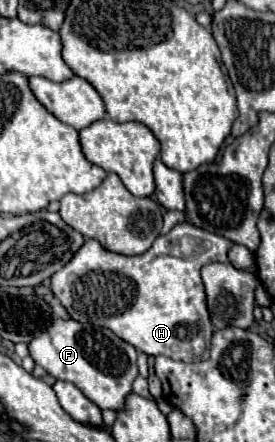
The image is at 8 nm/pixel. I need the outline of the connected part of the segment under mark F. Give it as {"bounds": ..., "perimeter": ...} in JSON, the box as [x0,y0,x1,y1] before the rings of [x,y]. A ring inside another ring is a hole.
{"bounds":[30,319,138,411],"perimeter":[[[58,319],[44,331],[44,335],[30,341],[30,357],[36,365],[44,367],[50,375],[62,381],[70,381],[84,395],[94,401],[100,409],[122,411],[126,397],[132,391],[132,381],[138,377],[136,351],[130,343],[122,341],[108,329],[100,329],[88,323],[78,323],[74,319]]]}

